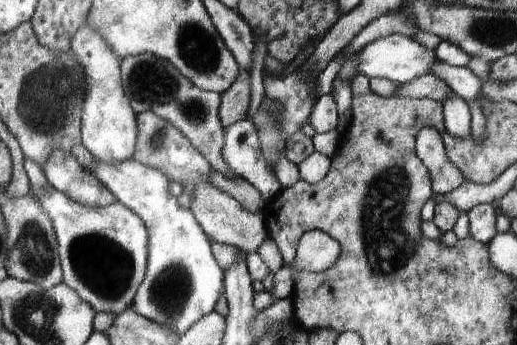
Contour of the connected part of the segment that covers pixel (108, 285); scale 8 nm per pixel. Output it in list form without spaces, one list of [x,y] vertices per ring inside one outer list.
[[[52,185],[47,186],[47,193],[37,198],[49,214],[56,230],[59,242],[61,266],[64,268],[64,284],[87,302],[96,313],[110,313],[113,318],[130,308],[136,299],[141,282],[145,278],[149,258],[149,231],[142,218],[125,203],[116,200],[106,206],[84,206],[68,198]]]

